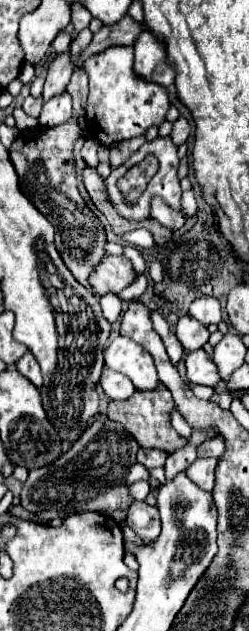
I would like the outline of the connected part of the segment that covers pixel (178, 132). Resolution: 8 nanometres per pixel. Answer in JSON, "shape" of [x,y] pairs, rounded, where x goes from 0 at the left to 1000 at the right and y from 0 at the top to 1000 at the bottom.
{"shape":[[[719,184],[703,193],[695,193],[695,209],[687,209],[687,219],[695,225],[719,231],[735,228],[767,212],[767,200],[759,200],[759,190],[743,184]]]}

